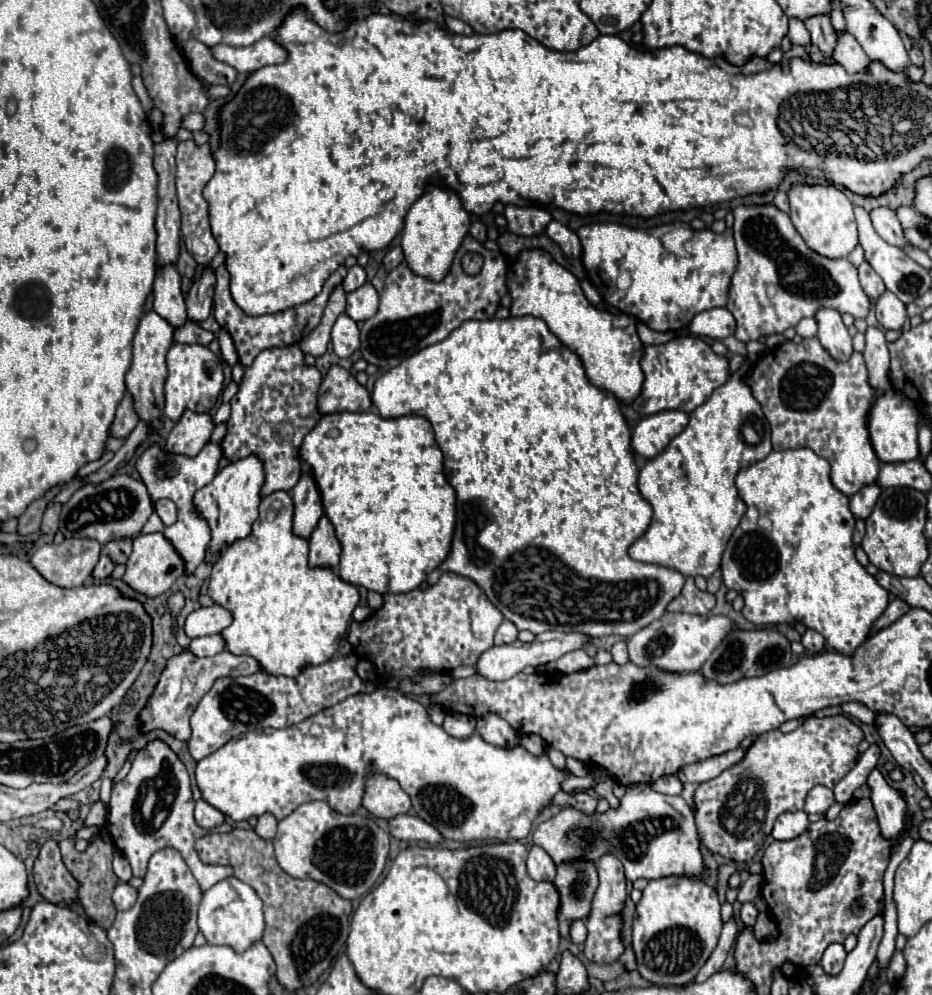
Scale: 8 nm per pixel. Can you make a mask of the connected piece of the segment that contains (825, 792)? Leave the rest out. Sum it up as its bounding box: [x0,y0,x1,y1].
[804,785,834,815]

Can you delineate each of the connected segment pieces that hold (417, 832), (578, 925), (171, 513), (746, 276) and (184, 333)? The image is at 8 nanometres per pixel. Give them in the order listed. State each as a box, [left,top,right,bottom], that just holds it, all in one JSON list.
[[388,815,444,845],[570,919,588,943],[154,499,176,525],[726,205,870,341],[174,321,216,347]]

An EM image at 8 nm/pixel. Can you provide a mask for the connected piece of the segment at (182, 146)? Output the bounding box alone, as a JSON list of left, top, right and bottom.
[176,141,218,263]

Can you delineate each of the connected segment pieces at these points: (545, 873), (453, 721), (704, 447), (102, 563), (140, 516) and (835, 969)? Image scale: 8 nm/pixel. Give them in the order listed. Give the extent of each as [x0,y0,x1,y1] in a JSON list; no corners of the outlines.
[[528,845,556,881],[444,713,476,739],[628,371,772,579],[92,555,114,581],[60,475,150,543],[820,943,846,975]]

